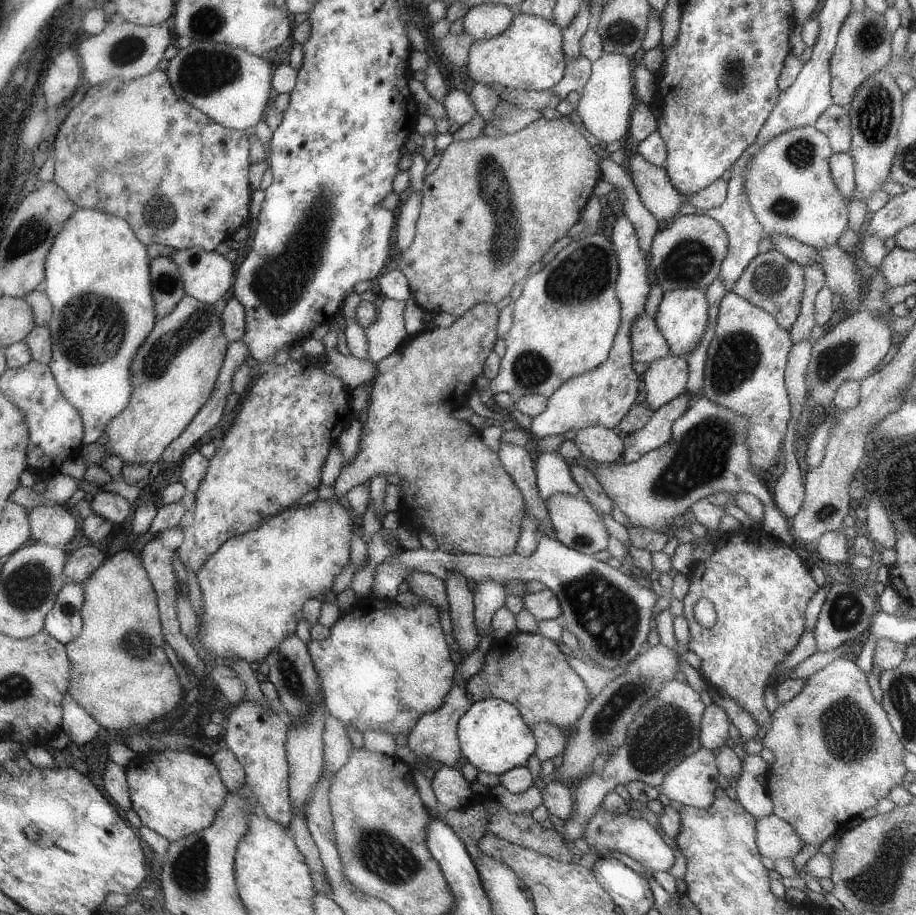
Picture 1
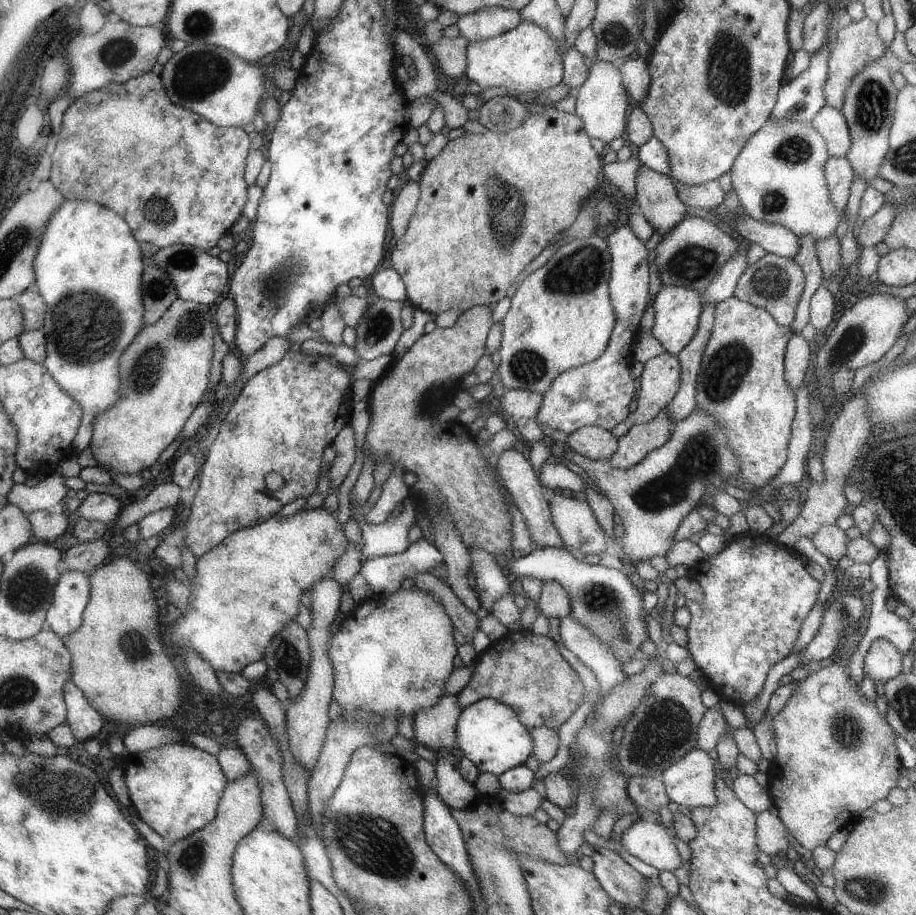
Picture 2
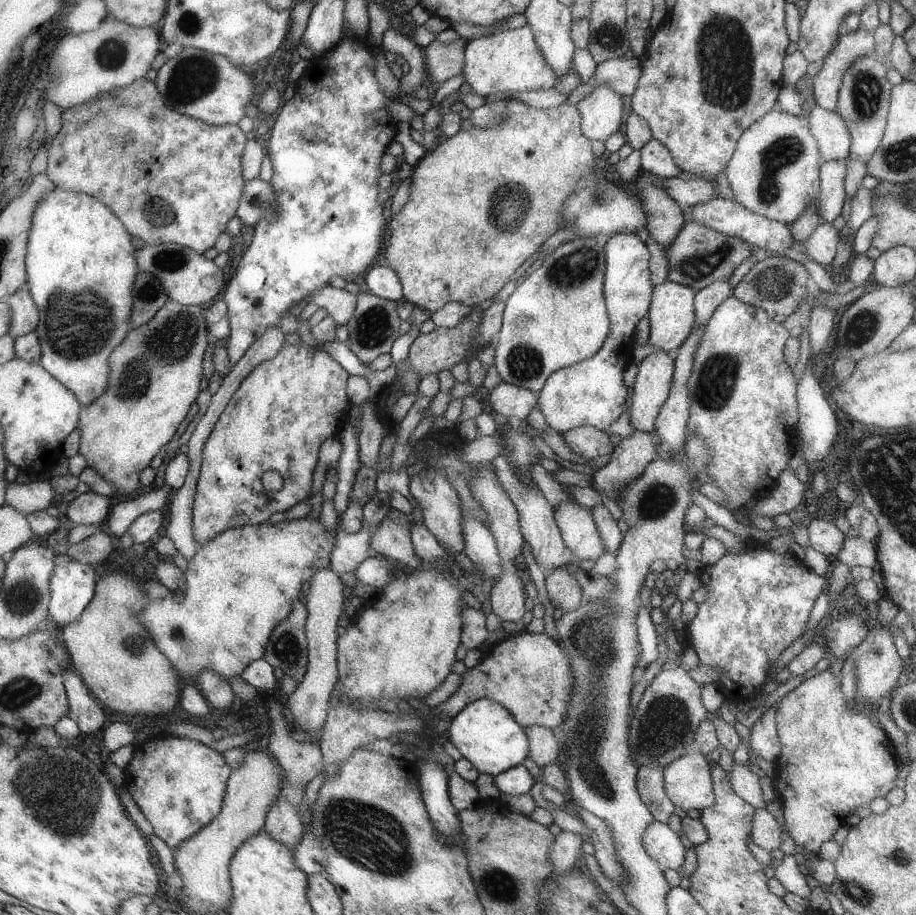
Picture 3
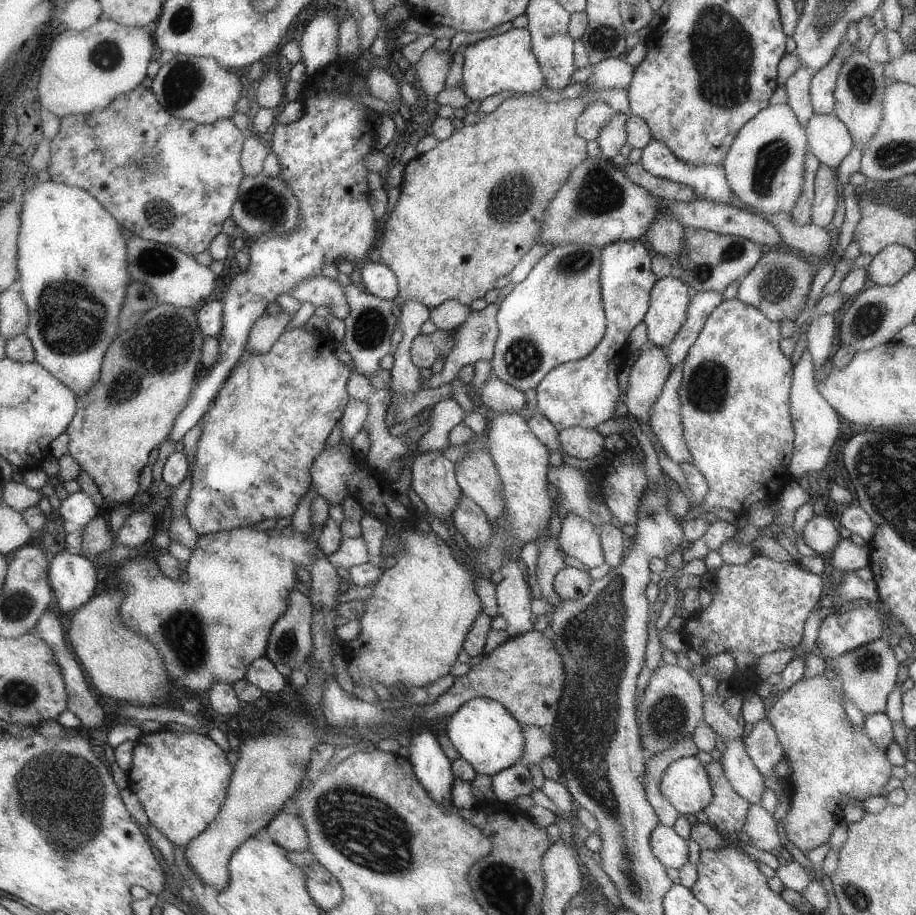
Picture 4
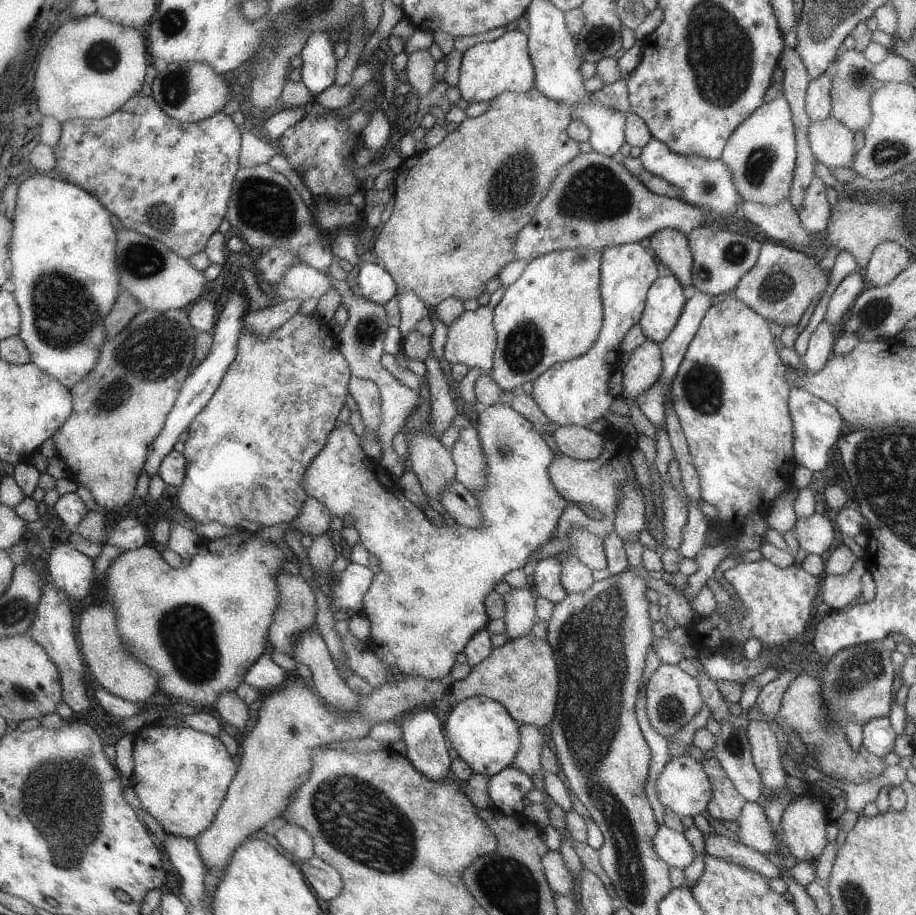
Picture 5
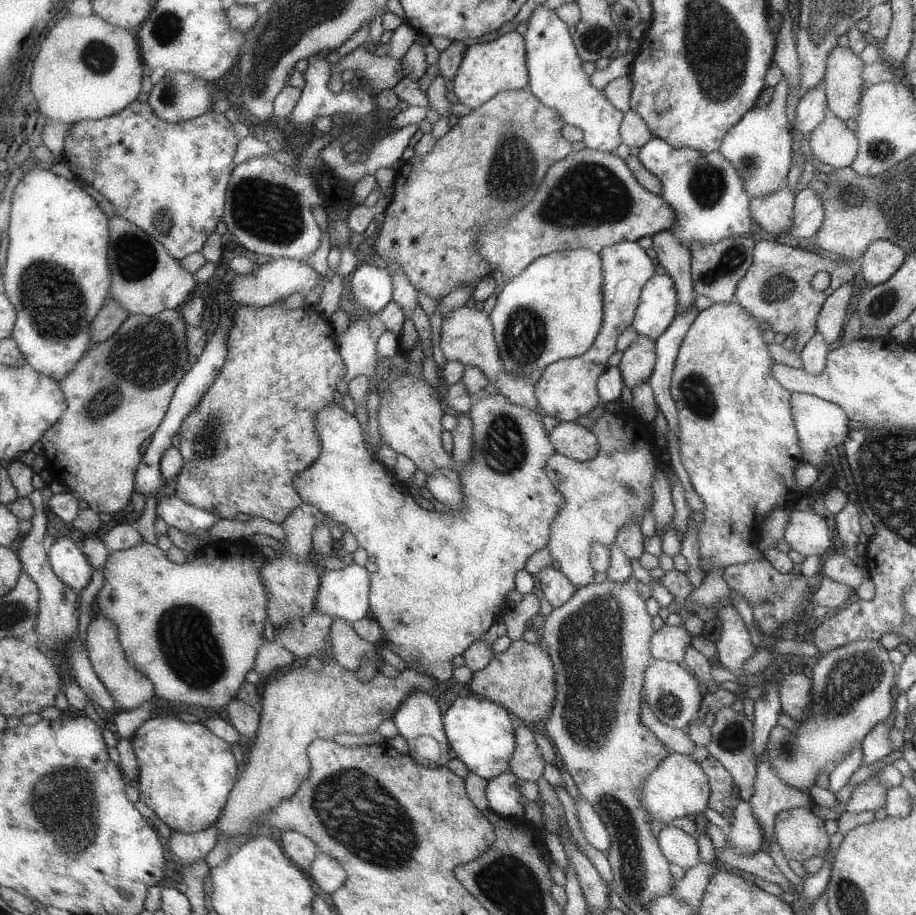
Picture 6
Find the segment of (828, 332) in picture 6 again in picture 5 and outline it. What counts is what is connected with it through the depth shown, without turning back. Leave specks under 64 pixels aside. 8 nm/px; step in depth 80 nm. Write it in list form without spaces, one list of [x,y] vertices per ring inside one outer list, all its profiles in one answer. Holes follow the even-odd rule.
[[[859,270],[849,273],[836,286],[824,315],[824,319],[831,324],[834,330],[837,329],[836,326],[843,315],[846,315],[853,299],[861,292],[861,288],[863,288],[863,278]]]

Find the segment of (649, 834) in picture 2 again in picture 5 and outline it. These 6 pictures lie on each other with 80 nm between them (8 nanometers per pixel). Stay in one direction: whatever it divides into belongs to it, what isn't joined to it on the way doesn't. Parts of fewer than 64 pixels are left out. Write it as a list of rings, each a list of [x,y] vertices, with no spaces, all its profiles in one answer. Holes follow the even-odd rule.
[[[661,825],[653,838],[656,854],[668,867],[683,869],[693,860],[691,844],[685,840],[682,832],[677,832]]]

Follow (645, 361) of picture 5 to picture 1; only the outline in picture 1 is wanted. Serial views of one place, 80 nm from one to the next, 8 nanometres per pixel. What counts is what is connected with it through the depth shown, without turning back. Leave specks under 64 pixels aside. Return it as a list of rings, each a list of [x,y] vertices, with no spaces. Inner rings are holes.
[[[665,355],[650,362],[643,372],[644,401],[652,410],[665,405],[683,394],[689,380],[689,367],[685,358]]]

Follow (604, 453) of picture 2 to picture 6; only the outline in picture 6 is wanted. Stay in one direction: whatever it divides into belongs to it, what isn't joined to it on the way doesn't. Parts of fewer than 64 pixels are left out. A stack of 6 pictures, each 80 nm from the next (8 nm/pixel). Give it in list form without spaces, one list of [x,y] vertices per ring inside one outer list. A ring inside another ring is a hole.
[[[558,422],[548,437],[557,456],[588,461],[598,454],[599,442],[595,434],[576,422]]]

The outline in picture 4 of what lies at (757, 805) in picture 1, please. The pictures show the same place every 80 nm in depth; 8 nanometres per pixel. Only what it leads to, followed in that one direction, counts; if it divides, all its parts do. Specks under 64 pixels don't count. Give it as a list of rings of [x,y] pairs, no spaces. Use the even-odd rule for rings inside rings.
[[[741,739],[725,741],[725,751],[715,758],[721,762],[725,775],[737,793],[751,805],[759,805],[764,790],[761,773],[755,768],[741,744]]]

